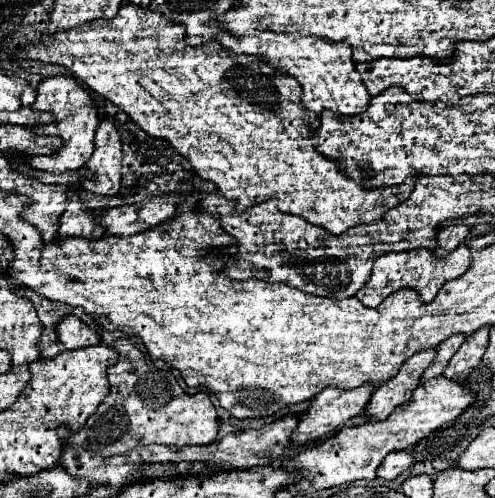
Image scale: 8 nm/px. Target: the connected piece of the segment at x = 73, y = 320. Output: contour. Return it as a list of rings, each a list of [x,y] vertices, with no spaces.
[[[66,317],[58,325],[58,339],[66,349],[84,349],[98,345],[102,339],[98,333],[94,333],[84,321],[78,317]]]

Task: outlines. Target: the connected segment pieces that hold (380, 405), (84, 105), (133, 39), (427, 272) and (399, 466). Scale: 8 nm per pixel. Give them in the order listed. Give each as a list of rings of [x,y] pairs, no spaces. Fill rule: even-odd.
[[[426,349],[426,353],[416,353],[412,355],[402,367],[400,373],[396,377],[392,377],[390,381],[386,381],[382,387],[378,387],[366,409],[364,415],[370,421],[382,421],[386,419],[398,405],[408,403],[408,399],[412,397],[412,391],[418,387],[422,373],[426,371],[426,367],[432,363],[432,359],[436,357],[436,349]]]
[[[50,77],[38,85],[34,109],[54,115],[54,123],[46,127],[34,127],[38,135],[56,135],[62,139],[62,147],[48,157],[30,157],[30,167],[48,173],[64,173],[68,169],[82,169],[94,151],[94,133],[98,127],[98,109],[90,99],[90,93],[72,77]]]
[[[126,3],[114,19],[88,21],[80,27],[56,31],[42,41],[24,45],[22,51],[26,51],[30,59],[72,69],[78,79],[100,97],[118,105],[148,135],[170,141],[202,179],[216,183],[226,199],[236,201],[238,211],[246,211],[268,199],[278,199],[278,209],[282,213],[300,215],[308,223],[324,227],[332,235],[340,235],[350,227],[382,217],[382,213],[410,197],[418,175],[408,177],[398,187],[366,189],[346,177],[334,159],[328,159],[314,149],[310,137],[320,127],[320,119],[316,113],[302,109],[302,87],[294,77],[278,73],[258,55],[238,55],[226,51],[216,41],[190,47],[184,43],[184,37],[184,25],[176,25],[158,11]]]
[[[460,245],[458,249],[454,249],[454,253],[450,253],[450,257],[442,257],[442,259],[434,257],[434,253],[430,249],[384,253],[382,257],[378,257],[378,261],[374,261],[372,275],[370,275],[368,283],[356,293],[356,297],[366,307],[378,307],[390,293],[400,291],[400,289],[414,289],[424,303],[430,303],[436,297],[436,293],[440,291],[440,287],[446,281],[462,275],[468,269],[468,265],[470,265],[470,249],[466,245]]]
[[[394,451],[390,453],[382,465],[376,469],[376,477],[378,479],[386,479],[386,481],[392,481],[396,479],[400,473],[404,473],[410,465],[412,465],[412,455],[408,451]]]

